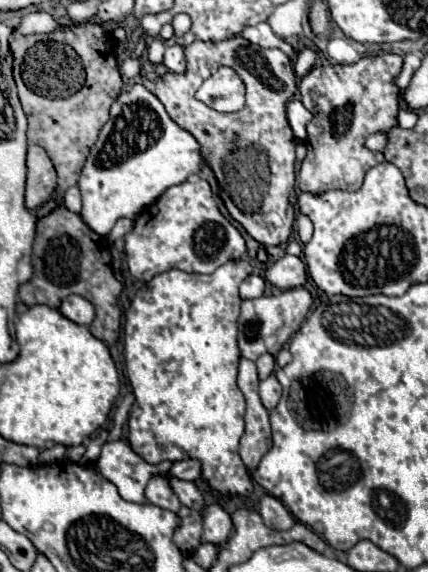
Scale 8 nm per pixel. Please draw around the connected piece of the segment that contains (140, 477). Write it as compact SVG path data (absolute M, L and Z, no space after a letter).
M125 440L107 442L97 460L99 472L117 486L119 494L125 500L135 504L149 504L145 496L147 478L151 474L169 471L172 464L171 461L163 461L157 465L145 462L129 448Z

